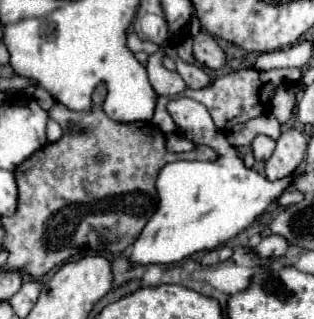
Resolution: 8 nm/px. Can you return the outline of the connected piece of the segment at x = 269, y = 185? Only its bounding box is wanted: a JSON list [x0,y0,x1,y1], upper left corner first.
[129,99,291,265]

